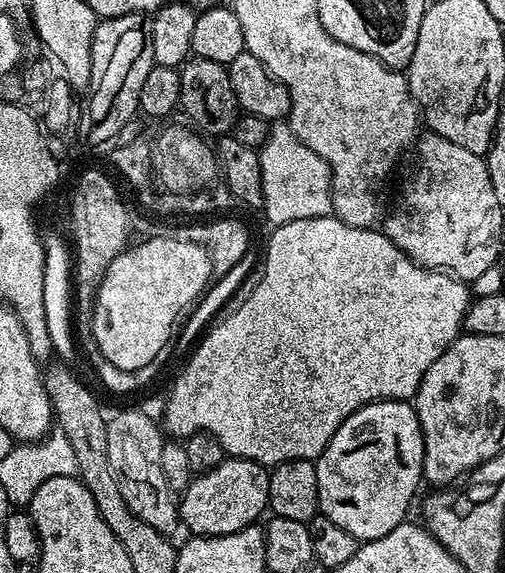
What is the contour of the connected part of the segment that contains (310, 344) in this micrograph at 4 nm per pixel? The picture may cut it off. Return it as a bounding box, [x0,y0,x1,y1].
[161,215,469,467]

